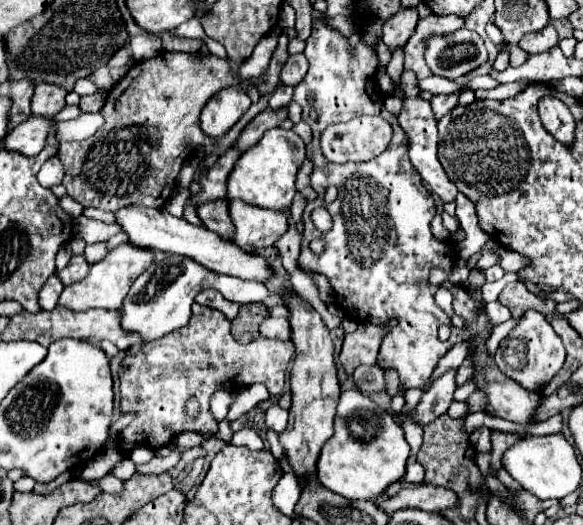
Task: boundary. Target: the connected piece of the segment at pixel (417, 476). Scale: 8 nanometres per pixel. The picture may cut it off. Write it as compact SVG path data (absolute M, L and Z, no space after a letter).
M418 462L408 464L404 480L406 480L406 482L422 482L422 480L424 480L424 468L422 468Z

